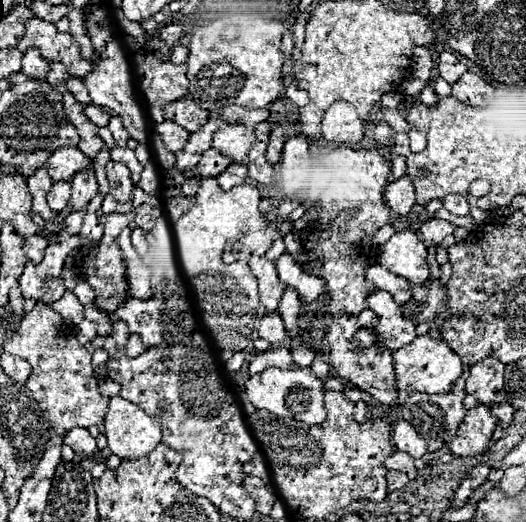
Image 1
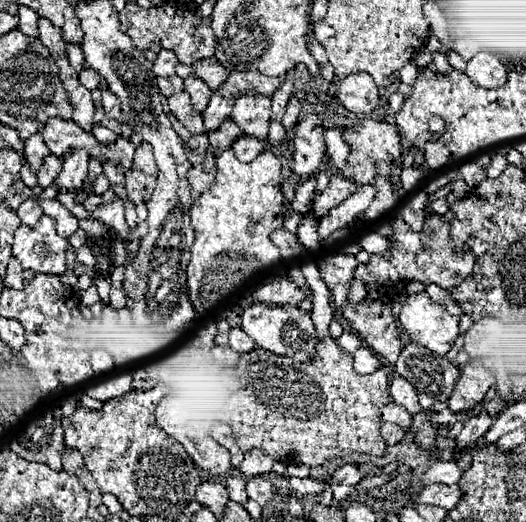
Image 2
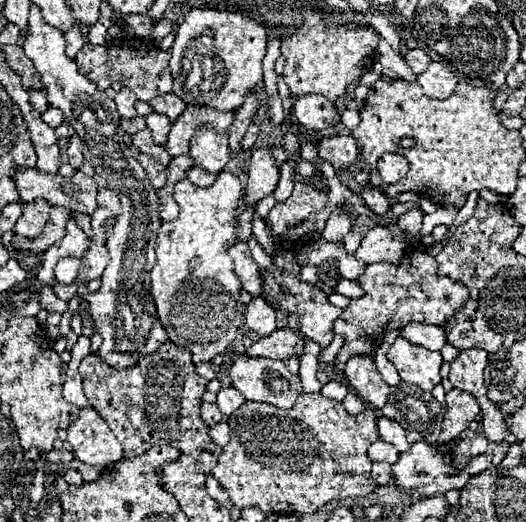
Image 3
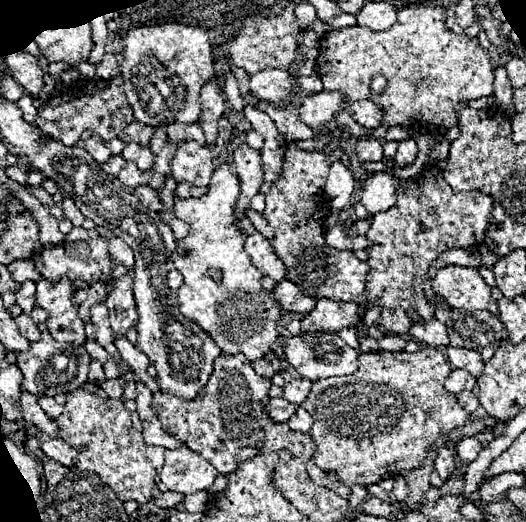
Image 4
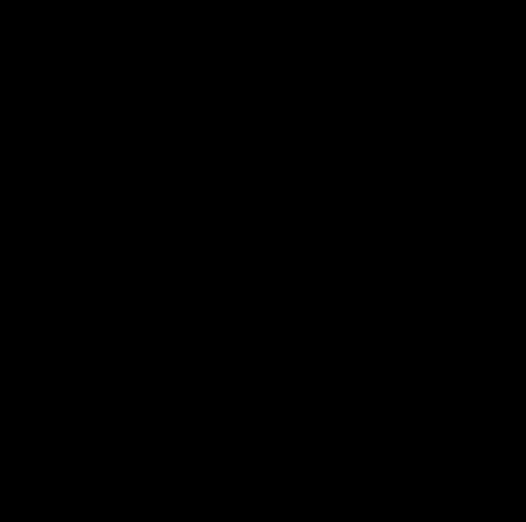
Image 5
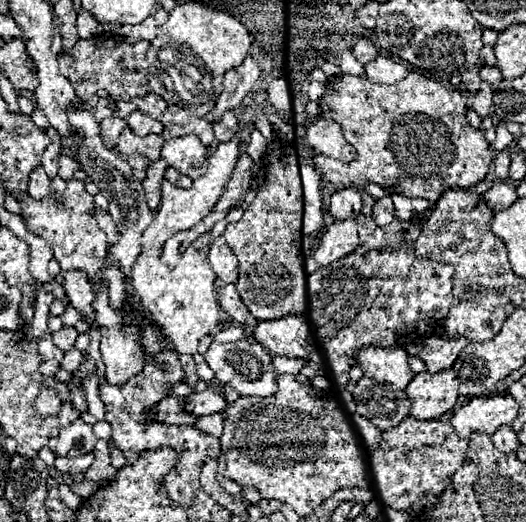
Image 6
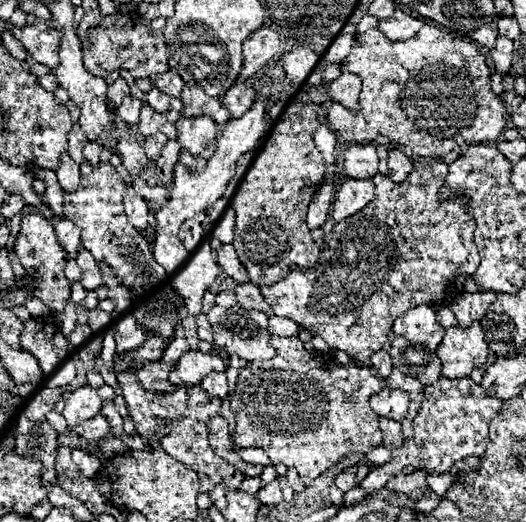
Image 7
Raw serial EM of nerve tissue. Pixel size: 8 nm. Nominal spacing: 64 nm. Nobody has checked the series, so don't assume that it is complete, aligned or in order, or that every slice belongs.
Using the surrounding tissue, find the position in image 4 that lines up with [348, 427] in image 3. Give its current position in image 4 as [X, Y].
[421, 372]

